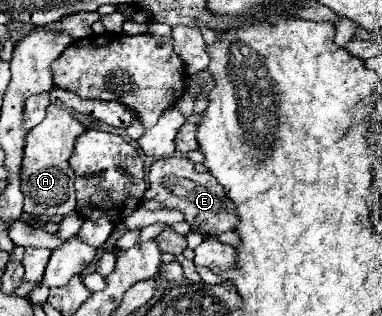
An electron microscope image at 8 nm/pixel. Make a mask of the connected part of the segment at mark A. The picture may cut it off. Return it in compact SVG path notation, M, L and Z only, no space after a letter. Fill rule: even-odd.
M47 106L47 118L35 126L27 138L25 138L25 156L23 156L23 168L21 168L21 192L25 194L25 212L27 214L59 214L65 216L71 210L75 210L75 190L73 180L75 174L69 168L69 156L73 152L75 140L79 134L83 134L87 128L75 120L75 116L57 106Z

